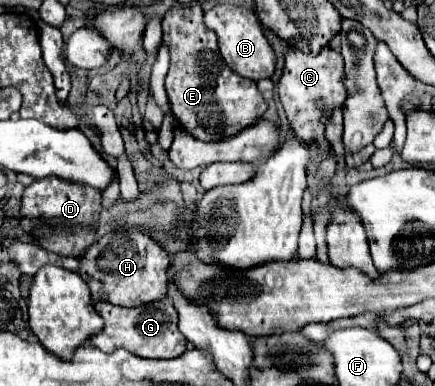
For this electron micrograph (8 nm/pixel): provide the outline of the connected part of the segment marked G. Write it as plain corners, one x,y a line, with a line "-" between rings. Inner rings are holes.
170,298
168,304
158,300
140,308
126,308
110,302
96,302
94,308
104,318
104,328
90,336
90,342
100,350
112,352
116,348
124,348
142,358
176,358
186,350
186,338
178,330
178,314

